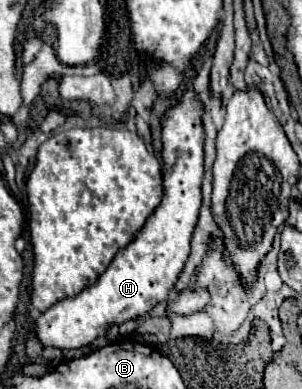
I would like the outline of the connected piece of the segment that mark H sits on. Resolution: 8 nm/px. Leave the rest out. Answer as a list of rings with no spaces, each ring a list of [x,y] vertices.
[[[188,88],[182,100],[166,112],[162,128],[162,174],[164,174],[164,198],[162,204],[148,218],[142,232],[132,244],[122,248],[106,272],[78,296],[64,298],[48,308],[36,320],[36,338],[44,348],[74,350],[84,348],[98,336],[106,334],[112,324],[144,318],[158,302],[168,300],[186,260],[190,254],[192,230],[198,222],[198,210],[202,202],[200,184],[204,176],[204,130],[200,122],[200,104]]]

